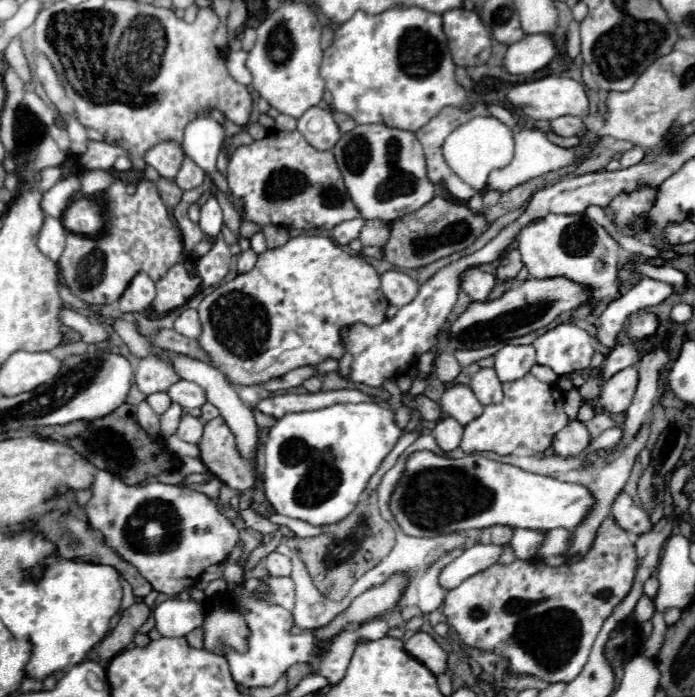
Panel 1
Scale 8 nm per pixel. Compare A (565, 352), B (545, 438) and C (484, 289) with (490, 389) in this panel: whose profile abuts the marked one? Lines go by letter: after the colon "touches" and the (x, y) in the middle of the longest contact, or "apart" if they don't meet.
A: apart
B: touches (501, 399)
C: apart

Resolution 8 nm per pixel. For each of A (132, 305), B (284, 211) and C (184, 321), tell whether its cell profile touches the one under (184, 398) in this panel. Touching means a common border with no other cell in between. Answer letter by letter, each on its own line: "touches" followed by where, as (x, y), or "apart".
A: apart
B: apart
C: apart

